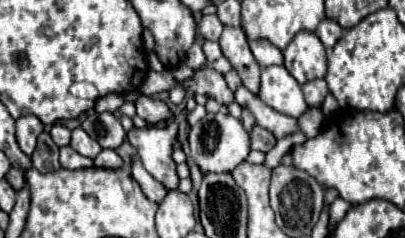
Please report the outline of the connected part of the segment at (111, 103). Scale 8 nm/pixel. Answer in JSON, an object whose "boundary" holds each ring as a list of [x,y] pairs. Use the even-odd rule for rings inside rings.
{"boundary":[[[108,94],[104,98],[96,100],[96,112],[116,112],[120,110],[120,106],[126,102],[126,94]]]}

